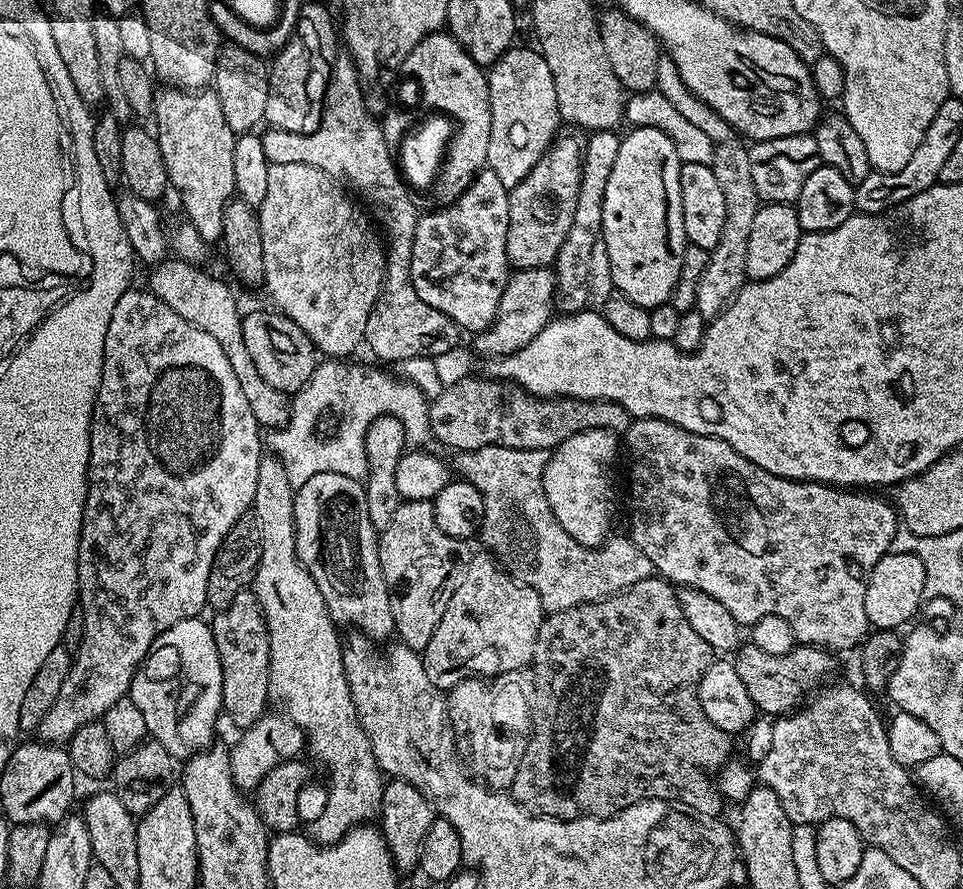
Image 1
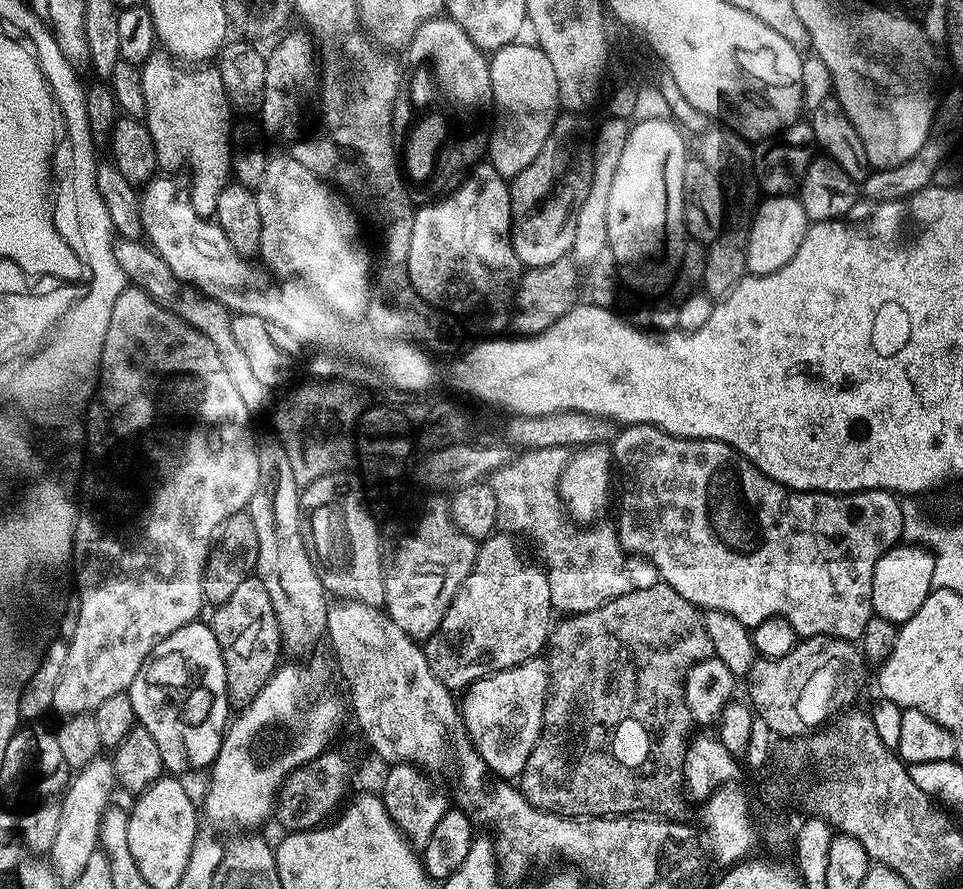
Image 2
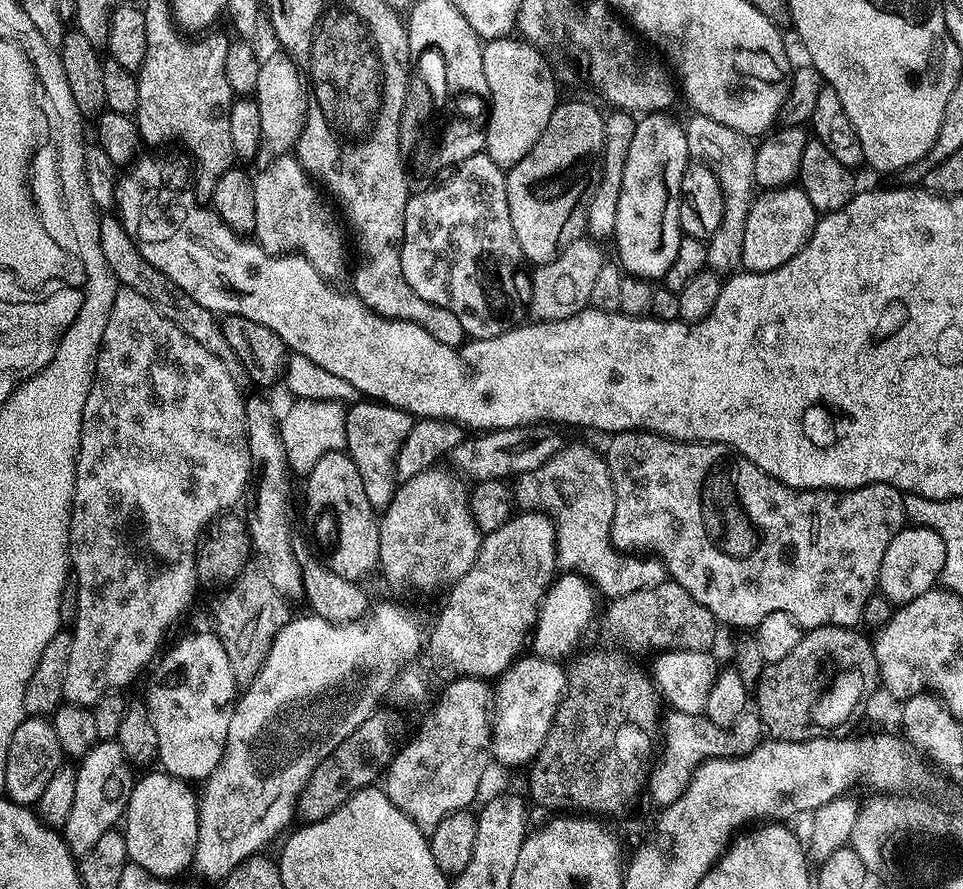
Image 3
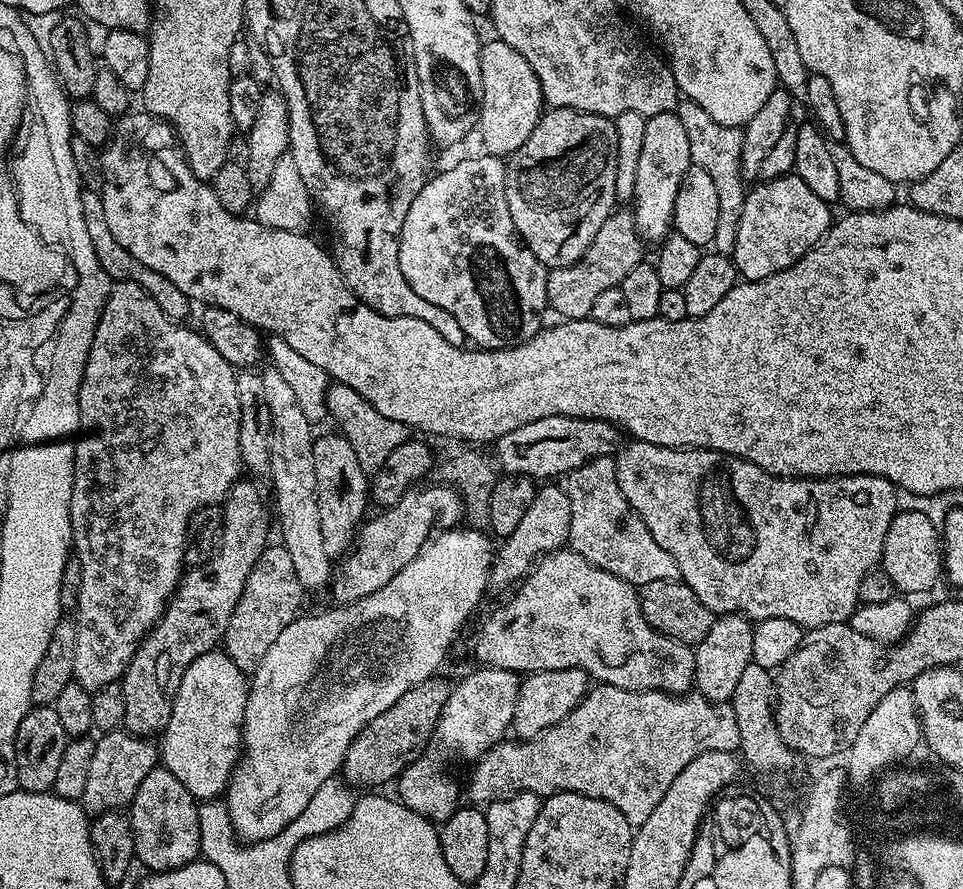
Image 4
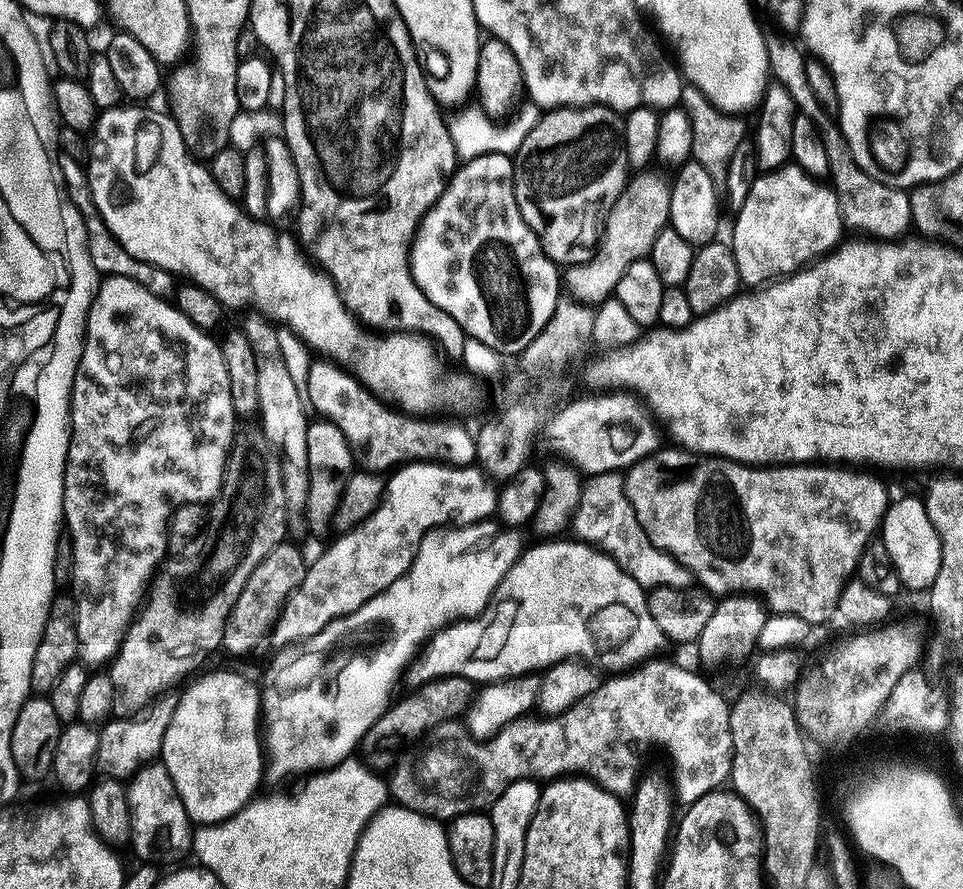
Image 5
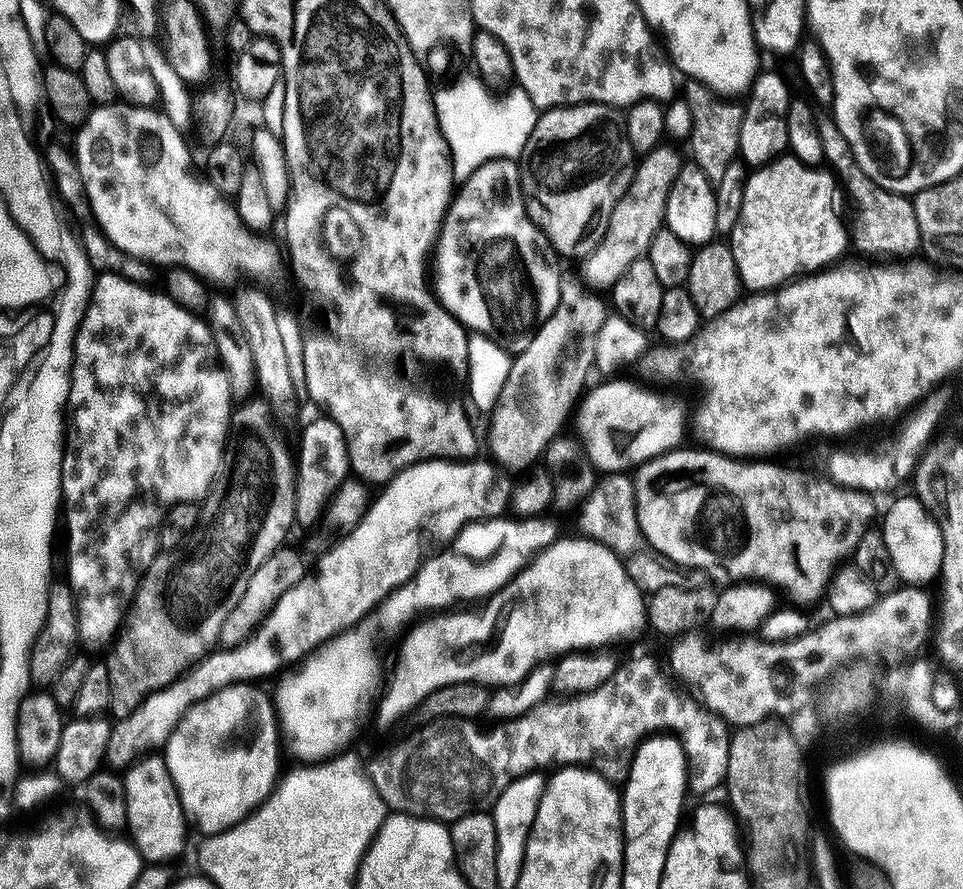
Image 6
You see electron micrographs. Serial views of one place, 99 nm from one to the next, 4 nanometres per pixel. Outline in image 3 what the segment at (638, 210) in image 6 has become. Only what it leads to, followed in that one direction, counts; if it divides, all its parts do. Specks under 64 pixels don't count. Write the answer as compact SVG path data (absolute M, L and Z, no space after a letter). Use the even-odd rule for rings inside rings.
M581 238L570 242L565 248L561 248L560 256L554 258L554 262L539 265L530 276L530 312L532 312L537 321L542 320L561 320L570 318L574 314L583 312L590 305L590 294L594 287L594 282L598 279L598 274L606 263L604 252L596 244L597 241L592 238Z

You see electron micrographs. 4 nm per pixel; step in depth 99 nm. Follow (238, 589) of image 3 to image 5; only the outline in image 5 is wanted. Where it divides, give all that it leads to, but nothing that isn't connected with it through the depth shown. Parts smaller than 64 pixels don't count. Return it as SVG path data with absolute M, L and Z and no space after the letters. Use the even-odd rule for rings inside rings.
M291 543L274 546L274 550L270 550L258 566L254 566L254 574L246 578L246 586L242 586L242 594L238 594L238 602L234 602L234 610L230 610L224 627L223 651L228 651L232 656L244 656L254 651L267 636L269 639L273 635L284 604L302 582L306 571L306 559Z

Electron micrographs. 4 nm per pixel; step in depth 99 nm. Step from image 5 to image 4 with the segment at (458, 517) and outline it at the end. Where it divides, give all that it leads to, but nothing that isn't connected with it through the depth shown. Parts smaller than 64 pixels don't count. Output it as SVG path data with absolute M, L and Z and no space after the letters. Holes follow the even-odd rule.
M439 482L433 485L433 488L412 488L396 505L385 507L380 512L381 516L361 523L350 551L335 565L331 575L330 591L337 605L352 604L382 590L382 586L402 570L402 566L409 564L423 550L437 527L436 520L443 516L452 520L460 516L461 519L464 504L460 501L460 493Z

